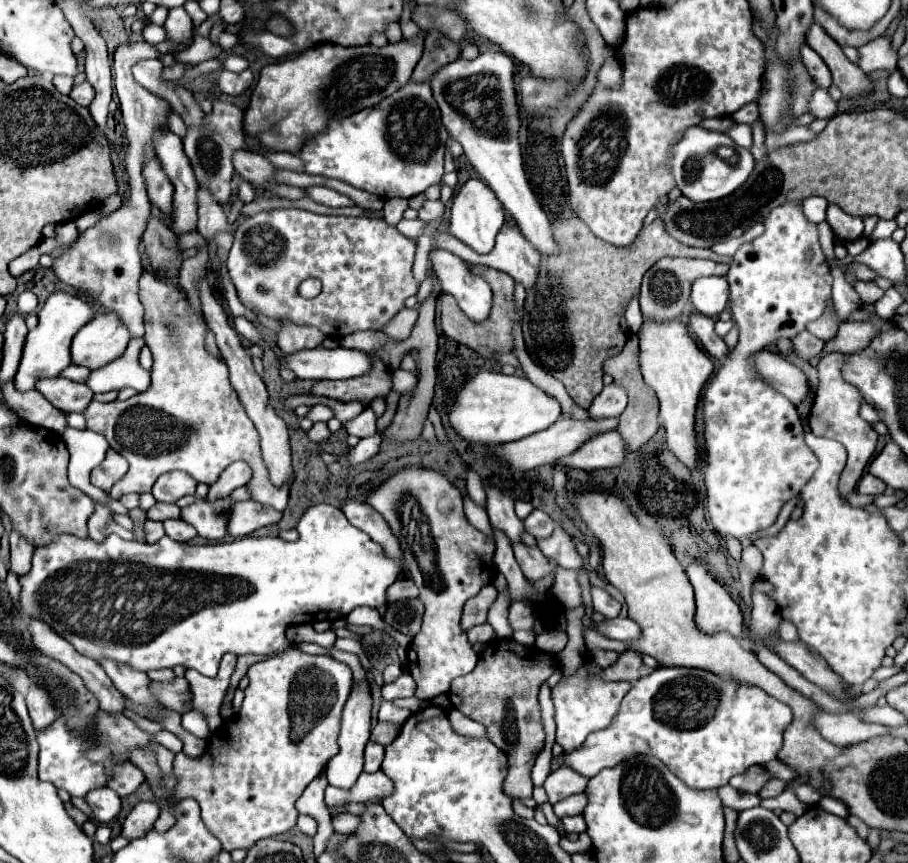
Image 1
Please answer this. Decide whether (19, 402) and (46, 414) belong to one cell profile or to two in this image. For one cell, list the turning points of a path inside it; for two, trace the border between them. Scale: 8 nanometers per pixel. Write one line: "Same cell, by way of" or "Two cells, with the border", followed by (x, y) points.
Same cell, by way of (33, 406)

